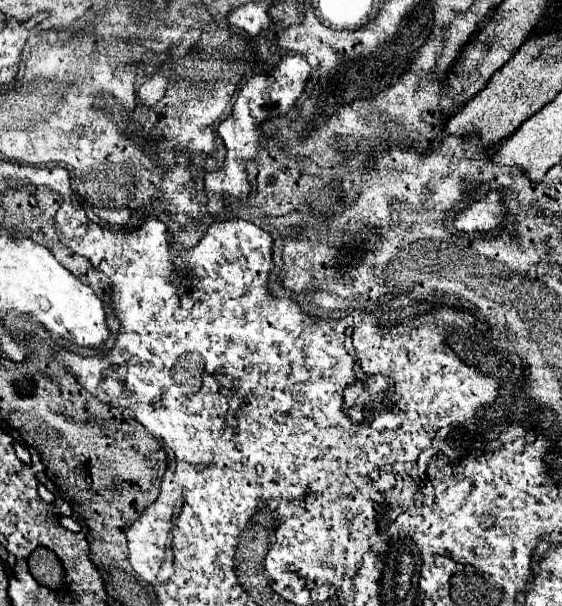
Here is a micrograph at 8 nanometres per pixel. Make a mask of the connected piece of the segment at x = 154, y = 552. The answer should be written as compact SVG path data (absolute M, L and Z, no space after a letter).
M165 471L163 483L161 483L161 493L157 497L157 501L145 509L143 517L139 517L127 531L127 541L129 541L129 563L135 569L135 573L145 579L147 583L155 585L157 583L157 573L161 569L163 557L165 557L165 549L167 549L167 537L169 531L173 527L171 519L173 519L173 509L175 505L181 501L181 487L183 481L175 471Z

